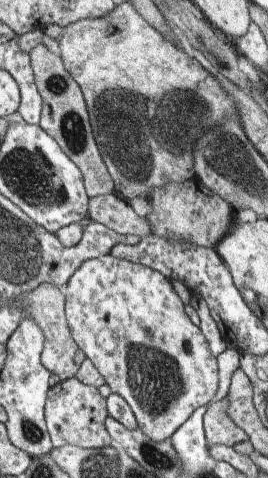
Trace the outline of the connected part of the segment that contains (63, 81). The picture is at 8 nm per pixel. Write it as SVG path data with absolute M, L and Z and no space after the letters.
M43 43L36 45L29 55L36 87L43 101L39 126L56 139L62 151L80 168L90 199L114 193L115 182L94 143L85 99L77 81L66 71L61 56L50 51Z

